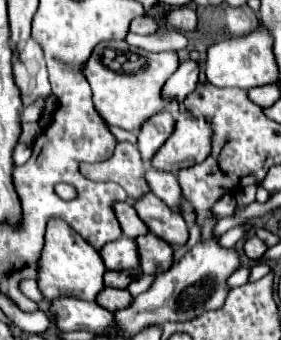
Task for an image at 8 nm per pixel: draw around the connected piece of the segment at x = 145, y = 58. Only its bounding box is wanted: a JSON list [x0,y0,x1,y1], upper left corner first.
[84,42,180,130]

